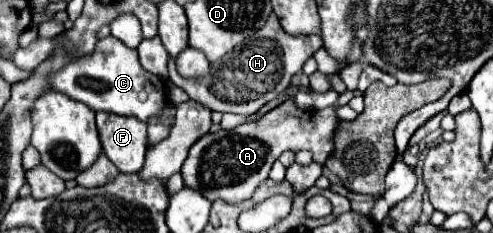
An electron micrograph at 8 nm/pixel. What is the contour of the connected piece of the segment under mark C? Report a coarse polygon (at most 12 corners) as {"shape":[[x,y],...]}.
{"shape":[[116,37],[48,75],[94,111],[162,111],[166,91]]}

